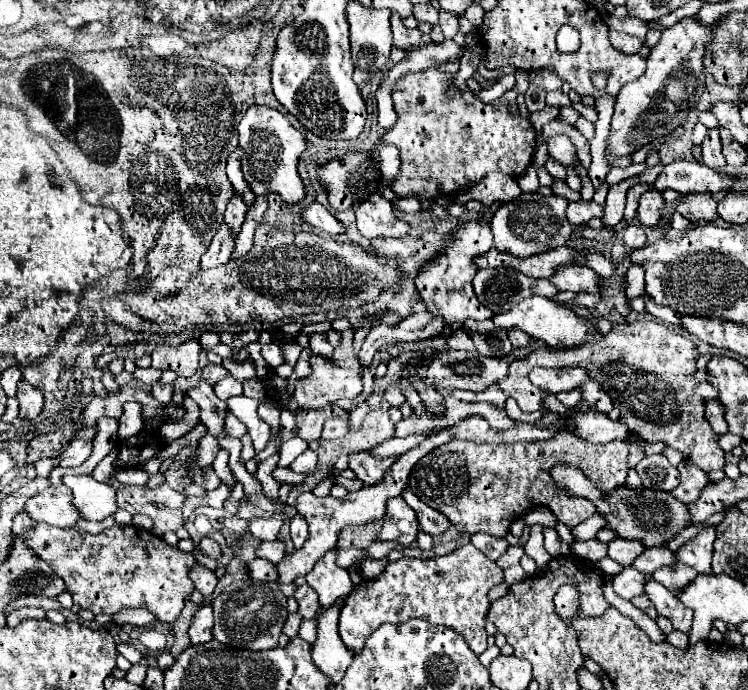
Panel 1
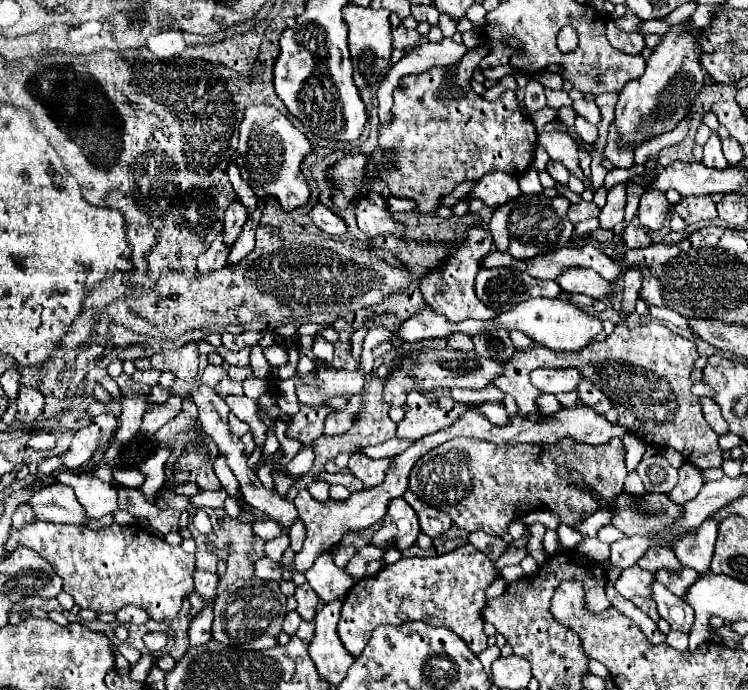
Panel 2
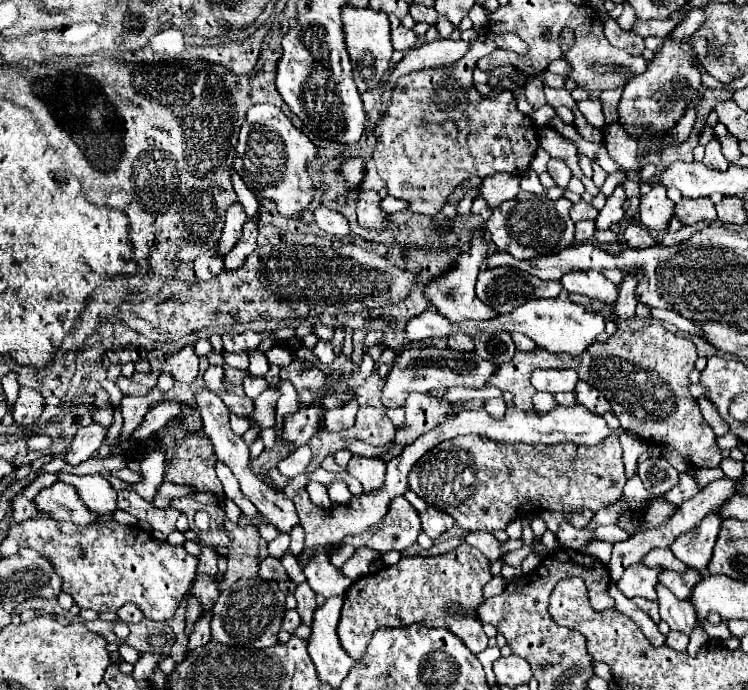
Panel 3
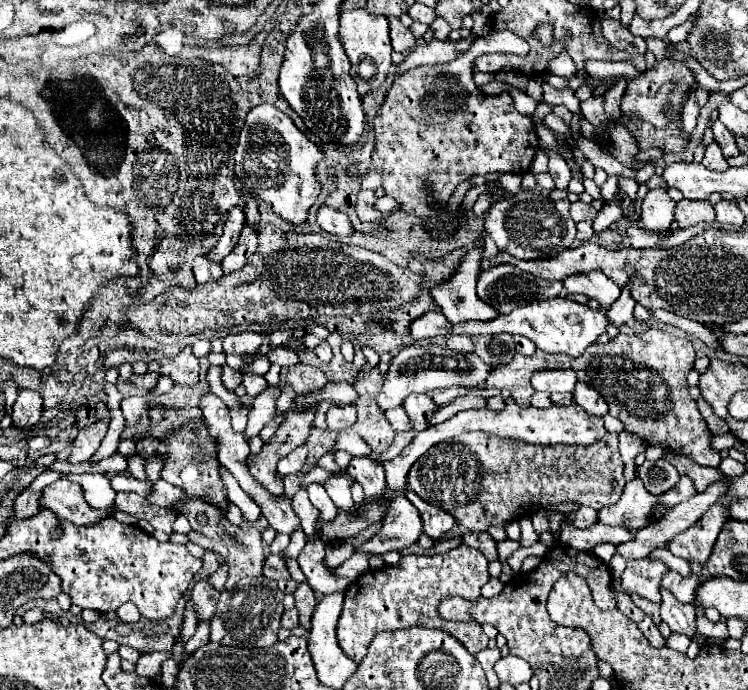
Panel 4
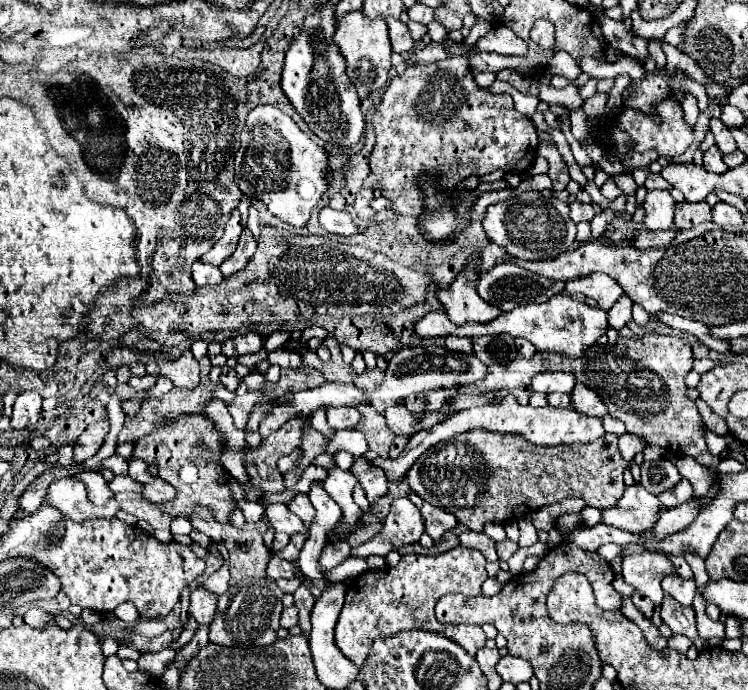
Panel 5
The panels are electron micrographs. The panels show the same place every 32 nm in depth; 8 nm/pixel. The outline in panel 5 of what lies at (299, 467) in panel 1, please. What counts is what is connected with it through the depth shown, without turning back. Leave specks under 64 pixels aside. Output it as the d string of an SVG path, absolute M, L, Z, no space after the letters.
M296 448L290 455L280 458L277 462L277 467L280 472L285 474L295 468L300 456L302 456L302 451Z

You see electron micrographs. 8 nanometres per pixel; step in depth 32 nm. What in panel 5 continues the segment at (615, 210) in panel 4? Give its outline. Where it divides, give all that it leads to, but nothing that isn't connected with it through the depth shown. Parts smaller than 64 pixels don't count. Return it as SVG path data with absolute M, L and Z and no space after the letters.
M602 210L600 214L596 214L594 218L592 218L592 222L590 222L590 236L596 240L596 238L600 238L602 236L602 232L608 228L608 224L612 222L612 218L616 216L618 212L614 212L614 210Z

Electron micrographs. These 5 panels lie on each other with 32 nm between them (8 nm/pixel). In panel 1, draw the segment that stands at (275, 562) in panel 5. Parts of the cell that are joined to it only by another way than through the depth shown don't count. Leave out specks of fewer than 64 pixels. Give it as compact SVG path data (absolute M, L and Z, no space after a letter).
M254 560L248 564L250 576L256 580L266 580L266 582L274 582L276 580L276 564L272 564L270 560Z

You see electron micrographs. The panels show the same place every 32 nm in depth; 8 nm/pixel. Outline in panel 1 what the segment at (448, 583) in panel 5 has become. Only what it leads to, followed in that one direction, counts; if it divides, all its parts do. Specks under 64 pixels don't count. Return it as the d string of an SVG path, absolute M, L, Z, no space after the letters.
M466 544L446 556L438 558L400 558L384 568L376 580L362 580L344 598L340 612L338 634L346 648L358 654L364 648L368 636L384 622L402 624L410 618L420 618L430 624L442 624L458 632L474 654L482 654L486 646L486 612L488 612L488 590L502 582L502 570L496 562L488 560L478 548Z

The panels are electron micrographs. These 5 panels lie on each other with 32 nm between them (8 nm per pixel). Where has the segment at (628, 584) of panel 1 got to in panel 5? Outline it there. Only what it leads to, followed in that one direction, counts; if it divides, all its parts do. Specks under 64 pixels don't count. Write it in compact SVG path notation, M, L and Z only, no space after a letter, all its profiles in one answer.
M656 552L630 554L624 558L622 568L624 580L632 584L642 596L648 596L654 604L660 604L664 598L664 590L660 586L664 576L676 574L670 558Z

